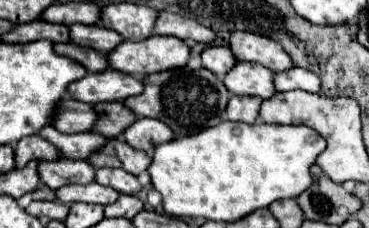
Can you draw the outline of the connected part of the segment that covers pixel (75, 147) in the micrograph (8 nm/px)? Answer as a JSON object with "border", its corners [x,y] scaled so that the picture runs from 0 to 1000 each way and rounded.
{"border":[[[119,553],[103,596],[114,596],[119,614],[130,614],[136,632],[146,632],[168,684],[184,693],[217,693],[233,702],[238,675],[249,675],[255,649],[271,649],[271,632],[282,632],[287,614],[249,588],[249,579],[228,579],[228,588],[168,588],[157,579],[146,553]]]}

